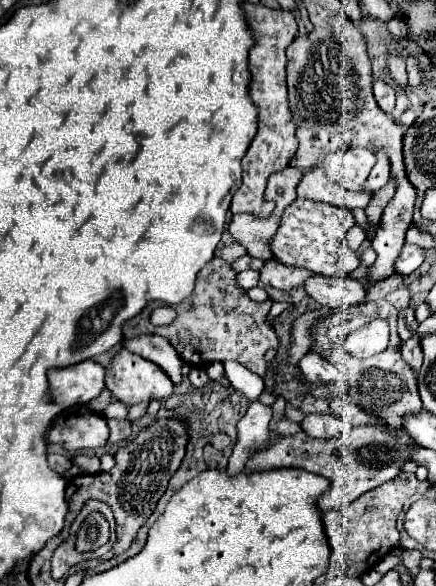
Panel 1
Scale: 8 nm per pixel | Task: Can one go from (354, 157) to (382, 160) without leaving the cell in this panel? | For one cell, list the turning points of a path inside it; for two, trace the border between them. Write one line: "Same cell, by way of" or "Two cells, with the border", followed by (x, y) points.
Two cells, with the border (367, 192), (365, 184), (366, 181), (369, 179), (373, 166), (375, 166), (376, 164), (376, 156), (374, 151)

